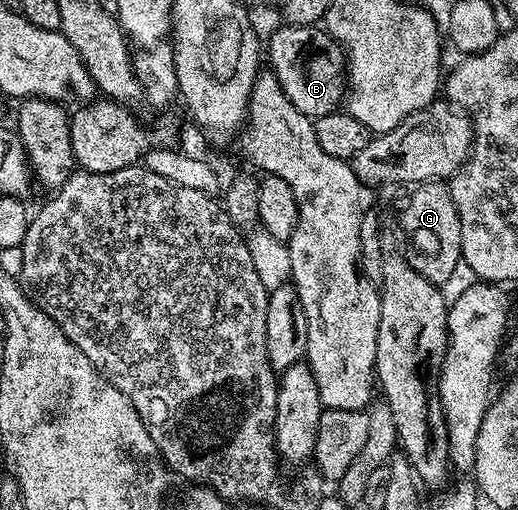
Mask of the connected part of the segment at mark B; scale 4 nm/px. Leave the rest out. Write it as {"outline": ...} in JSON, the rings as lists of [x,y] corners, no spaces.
{"outline":[[[305,26],[277,28],[267,40],[267,68],[279,78],[283,94],[291,98],[295,110],[303,110],[310,118],[326,116],[342,107],[347,91],[347,65],[340,44],[333,43],[328,34],[309,36]]]}

